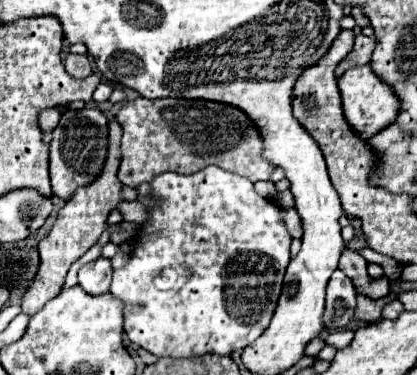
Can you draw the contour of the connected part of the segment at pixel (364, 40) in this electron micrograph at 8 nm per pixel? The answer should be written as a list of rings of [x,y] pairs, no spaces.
[[[358,34],[352,52],[338,64],[338,68],[336,68],[336,76],[340,78],[348,68],[356,68],[356,66],[364,66],[364,64],[368,64],[368,62],[370,62],[370,56],[372,56],[372,50],[374,50],[374,44],[376,44],[374,38],[368,38],[368,36]]]

